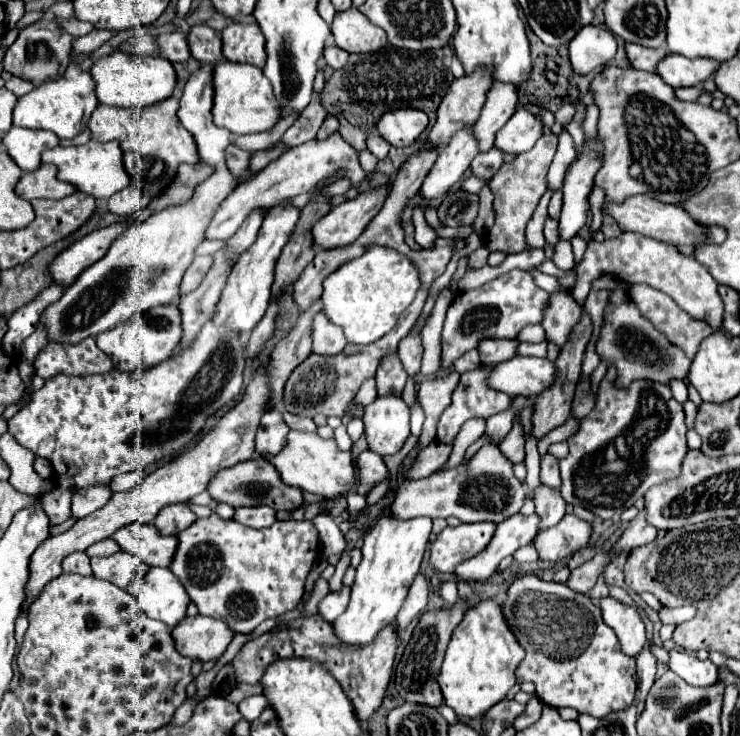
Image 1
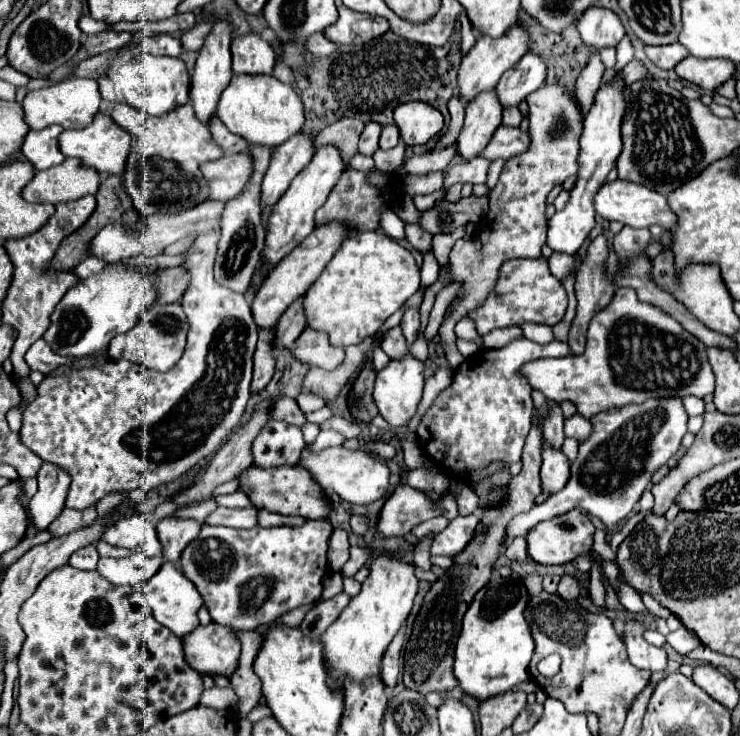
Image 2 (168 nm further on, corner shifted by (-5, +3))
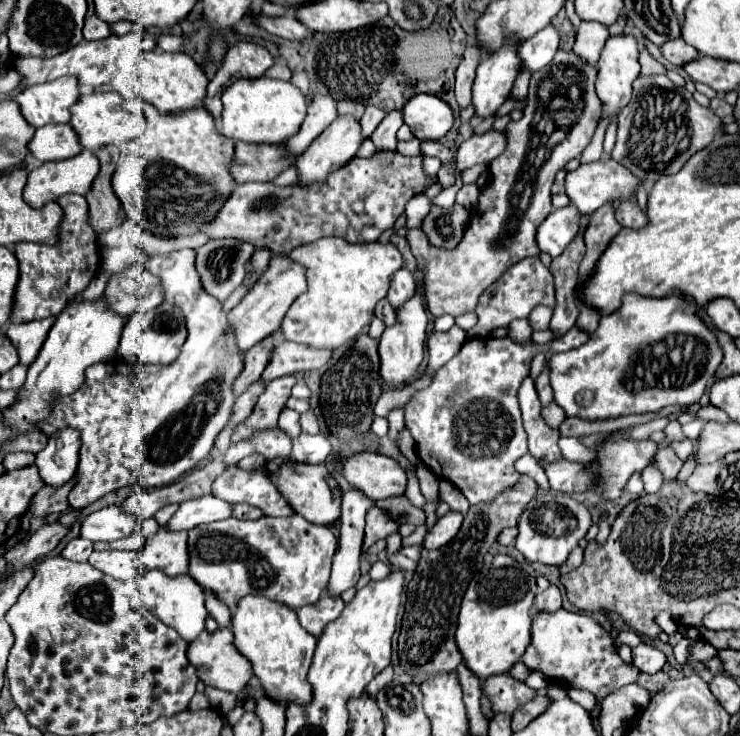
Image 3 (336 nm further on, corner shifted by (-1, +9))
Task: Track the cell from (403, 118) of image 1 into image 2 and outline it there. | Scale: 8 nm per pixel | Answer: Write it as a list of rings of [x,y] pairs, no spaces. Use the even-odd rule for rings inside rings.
[[[409,101],[395,107],[393,119],[399,127],[401,139],[411,147],[425,145],[443,127],[443,115],[435,107],[421,101]]]

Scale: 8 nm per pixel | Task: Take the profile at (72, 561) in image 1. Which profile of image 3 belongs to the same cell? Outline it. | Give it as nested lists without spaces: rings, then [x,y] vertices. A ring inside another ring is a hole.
[[[77,537],[77,539],[71,539],[65,549],[61,551],[61,555],[69,561],[79,561],[79,563],[85,563],[89,559],[89,555],[93,553],[93,541],[89,539],[83,539],[83,537]]]

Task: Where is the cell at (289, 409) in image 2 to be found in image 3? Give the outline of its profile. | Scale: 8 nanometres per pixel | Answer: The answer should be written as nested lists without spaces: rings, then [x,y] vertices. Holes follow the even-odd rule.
[[[283,375],[283,377],[267,383],[267,387],[265,387],[263,395],[259,397],[251,417],[247,417],[247,421],[243,421],[243,425],[239,425],[239,429],[235,429],[231,443],[239,443],[239,441],[247,439],[255,431],[275,429],[277,417],[279,417],[281,409],[285,407],[285,401],[291,395],[291,387],[295,383],[297,383],[297,379],[293,375]]]

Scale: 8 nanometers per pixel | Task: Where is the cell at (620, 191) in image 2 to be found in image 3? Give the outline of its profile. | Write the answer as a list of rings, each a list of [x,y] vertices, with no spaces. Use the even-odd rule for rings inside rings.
[[[603,157],[595,163],[583,163],[575,171],[567,171],[565,175],[565,193],[571,203],[579,209],[581,215],[591,215],[595,209],[609,201],[623,201],[635,195],[639,179],[635,179],[623,165],[613,161],[611,157]]]

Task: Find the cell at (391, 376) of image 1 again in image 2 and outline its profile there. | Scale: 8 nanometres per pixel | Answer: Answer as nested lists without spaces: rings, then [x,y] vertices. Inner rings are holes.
[[[393,327],[385,333],[383,337],[383,343],[381,343],[381,349],[387,353],[387,357],[391,361],[397,361],[397,359],[403,359],[407,355],[407,343],[403,339],[403,333],[399,327]]]

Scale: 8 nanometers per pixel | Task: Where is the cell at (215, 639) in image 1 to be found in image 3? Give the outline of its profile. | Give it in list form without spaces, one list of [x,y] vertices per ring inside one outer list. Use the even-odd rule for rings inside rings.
[[[217,629],[215,633],[203,631],[193,643],[189,643],[187,657],[197,667],[197,677],[205,685],[211,685],[211,687],[235,693],[235,695],[241,693],[249,685],[249,681],[253,677],[251,663],[235,649],[235,645],[233,645],[233,633],[229,629]]]

